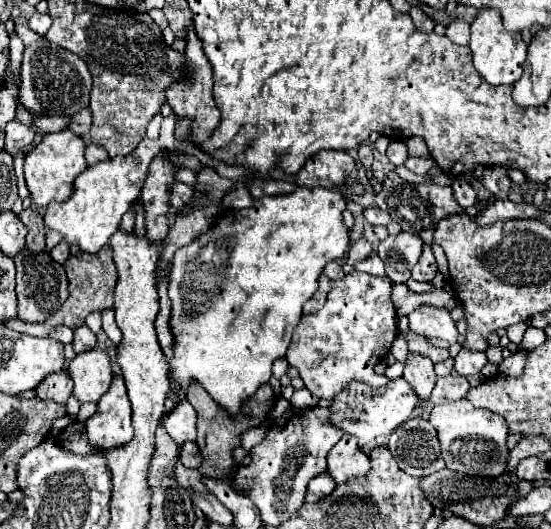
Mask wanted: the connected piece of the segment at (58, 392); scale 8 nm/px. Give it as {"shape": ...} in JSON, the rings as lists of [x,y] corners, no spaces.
{"shape":[[[66,369],[50,373],[36,389],[36,395],[40,399],[50,399],[56,403],[66,403],[70,393],[72,393],[72,383],[70,383],[70,375]]]}

